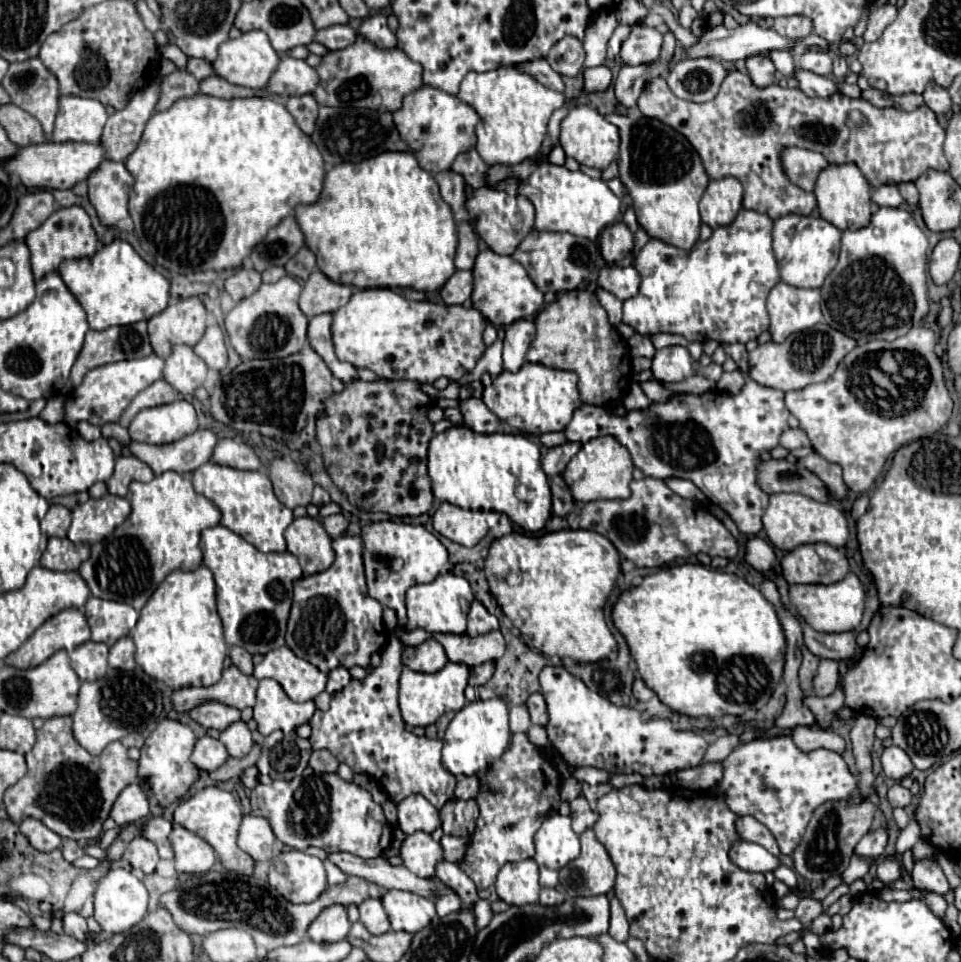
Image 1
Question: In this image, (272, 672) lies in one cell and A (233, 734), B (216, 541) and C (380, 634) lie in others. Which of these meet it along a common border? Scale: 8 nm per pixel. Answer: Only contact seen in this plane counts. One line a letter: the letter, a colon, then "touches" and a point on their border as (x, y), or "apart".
A: apart
B: touches (274, 648)
C: touches (306, 660)

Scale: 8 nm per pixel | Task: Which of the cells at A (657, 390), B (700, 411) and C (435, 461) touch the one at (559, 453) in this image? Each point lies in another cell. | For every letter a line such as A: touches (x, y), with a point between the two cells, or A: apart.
A: apart
B: touches (574, 441)
C: touches (542, 465)

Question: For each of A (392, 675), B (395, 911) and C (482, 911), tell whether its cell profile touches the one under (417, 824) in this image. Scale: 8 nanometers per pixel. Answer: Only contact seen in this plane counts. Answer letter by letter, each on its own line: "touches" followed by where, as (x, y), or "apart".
A: touches (422, 796)
B: apart
C: apart

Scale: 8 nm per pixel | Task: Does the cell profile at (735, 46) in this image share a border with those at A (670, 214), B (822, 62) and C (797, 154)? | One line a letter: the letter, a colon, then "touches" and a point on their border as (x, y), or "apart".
A: apart
B: touches (811, 48)
C: apart

